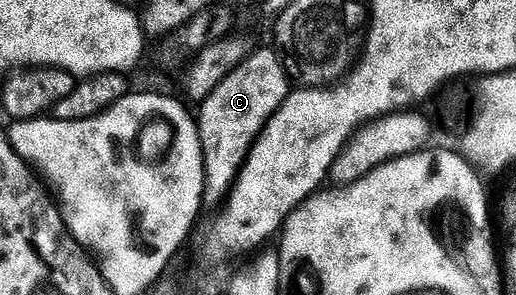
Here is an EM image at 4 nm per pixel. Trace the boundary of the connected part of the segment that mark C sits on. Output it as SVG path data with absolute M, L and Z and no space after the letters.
M252 50L237 69L213 89L213 93L202 100L203 107L197 111L199 140L203 146L203 202L222 204L231 190L243 162L249 157L251 146L259 140L271 116L285 102L293 90L287 68L283 66L278 50Z

